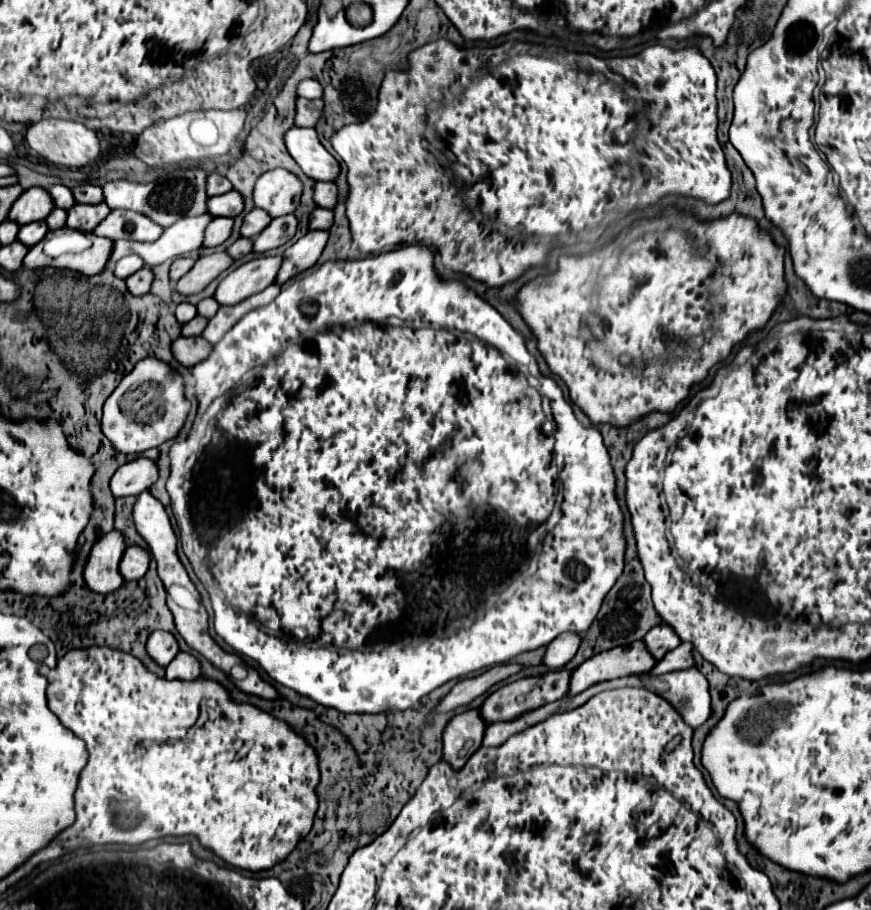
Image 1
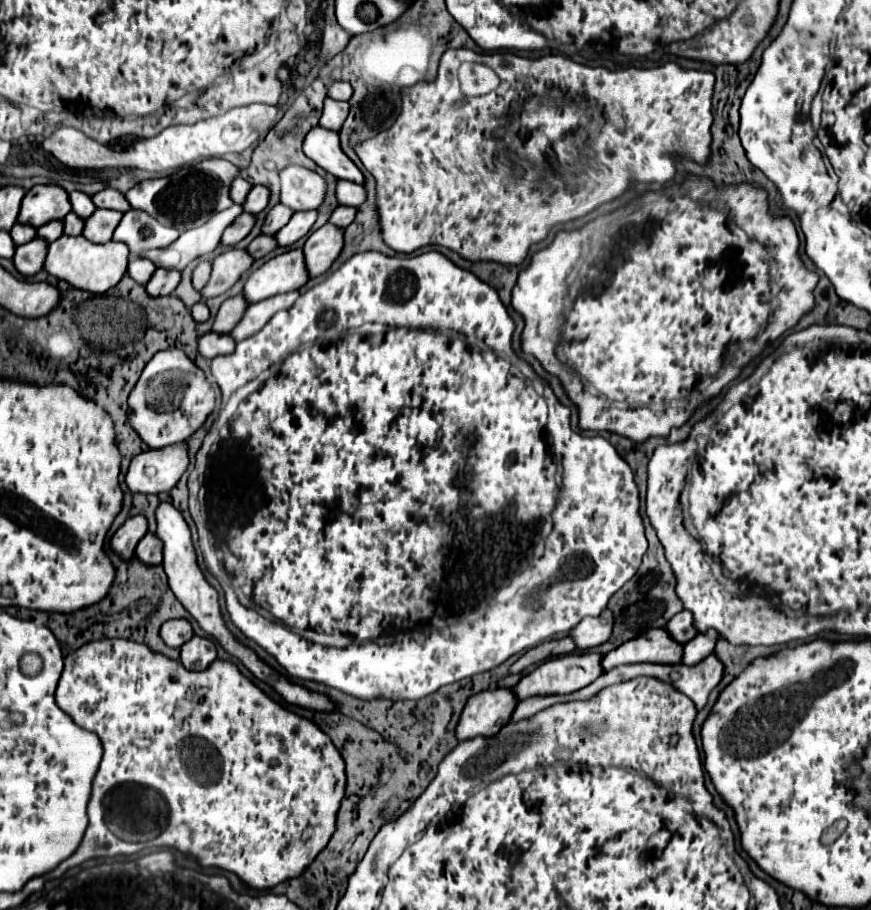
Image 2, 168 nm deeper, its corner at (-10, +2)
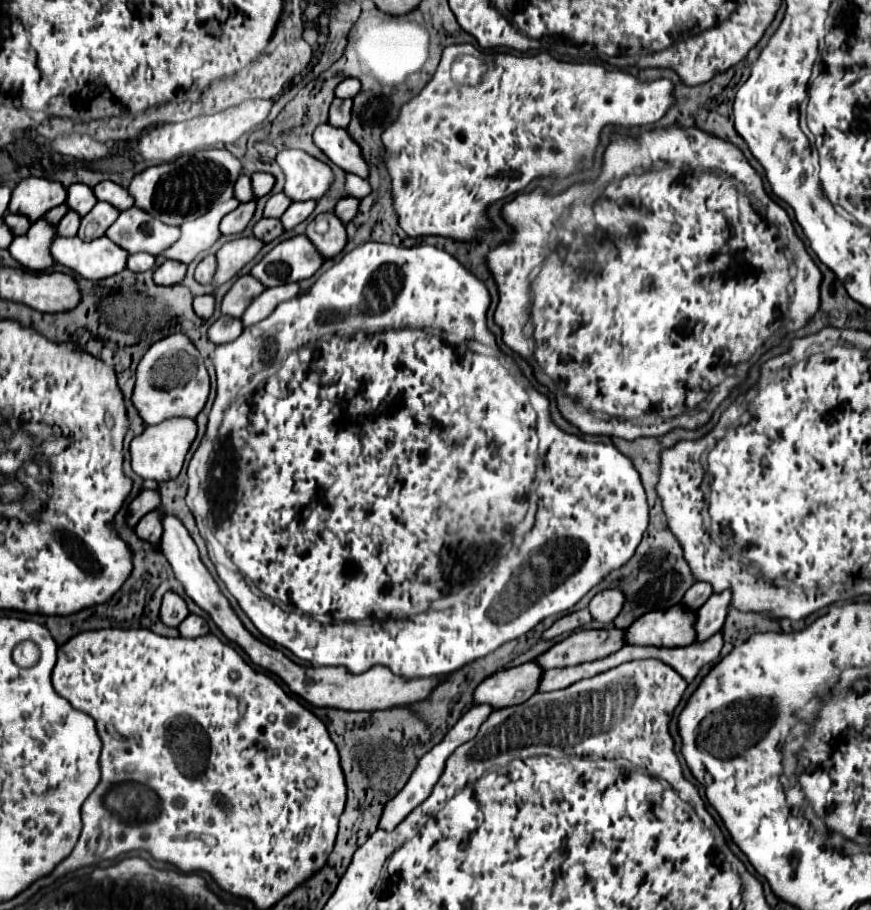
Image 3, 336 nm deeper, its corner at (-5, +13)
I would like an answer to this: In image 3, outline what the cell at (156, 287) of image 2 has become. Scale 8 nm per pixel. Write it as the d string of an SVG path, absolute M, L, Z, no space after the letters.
M166 260L162 266L154 272L156 284L178 284L186 276L186 264L180 264L176 260Z

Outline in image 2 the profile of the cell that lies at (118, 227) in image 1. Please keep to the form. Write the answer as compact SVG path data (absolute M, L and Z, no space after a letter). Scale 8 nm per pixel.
M139 209L127 211L113 235L115 241L123 241L129 245L131 255L139 255L145 249L167 247L177 237L179 237L177 229L161 225L151 215L139 211Z

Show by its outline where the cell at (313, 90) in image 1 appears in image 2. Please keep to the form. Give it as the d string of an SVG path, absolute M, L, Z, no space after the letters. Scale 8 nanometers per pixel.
M333 83L327 87L327 97L335 99L335 101L349 101L351 85L349 83Z

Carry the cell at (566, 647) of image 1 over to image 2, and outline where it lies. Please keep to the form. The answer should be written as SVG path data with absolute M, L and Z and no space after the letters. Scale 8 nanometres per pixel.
M605 609L599 617L585 617L579 625L571 629L571 639L575 643L575 649L585 651L591 647L597 647L605 643L613 629L613 615L609 609Z

